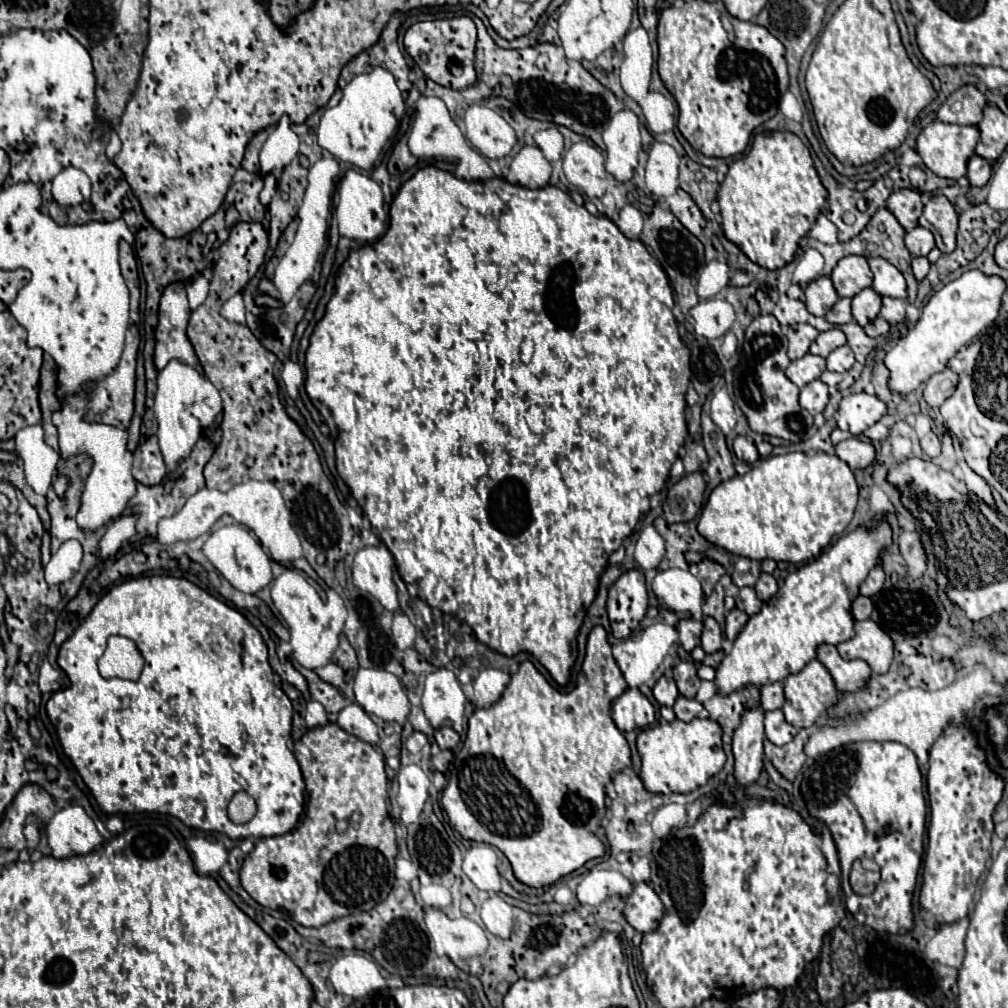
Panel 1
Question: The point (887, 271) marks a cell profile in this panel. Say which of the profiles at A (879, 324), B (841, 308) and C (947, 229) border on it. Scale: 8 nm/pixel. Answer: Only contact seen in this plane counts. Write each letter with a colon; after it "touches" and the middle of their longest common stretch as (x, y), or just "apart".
A: apart
B: apart
C: apart

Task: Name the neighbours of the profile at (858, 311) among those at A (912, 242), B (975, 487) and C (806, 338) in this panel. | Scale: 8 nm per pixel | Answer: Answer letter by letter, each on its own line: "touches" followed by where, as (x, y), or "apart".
A: apart
B: apart
C: apart

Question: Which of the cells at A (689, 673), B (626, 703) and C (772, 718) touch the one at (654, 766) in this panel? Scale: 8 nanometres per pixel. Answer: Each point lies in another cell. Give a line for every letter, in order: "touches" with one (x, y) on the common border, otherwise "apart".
A: apart
B: touches (647, 726)
C: apart

